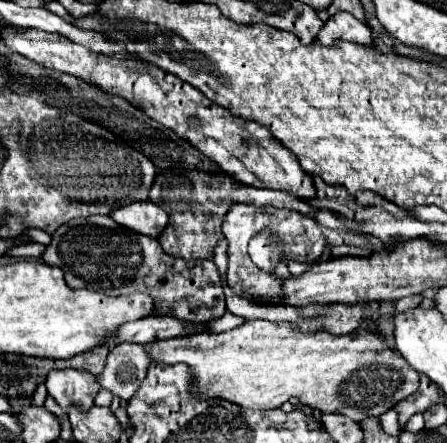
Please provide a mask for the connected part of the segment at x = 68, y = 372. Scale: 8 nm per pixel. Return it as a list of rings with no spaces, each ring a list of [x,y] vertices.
[[[62,369],[50,371],[46,377],[48,395],[56,399],[60,407],[78,405],[88,411],[94,405],[94,397],[100,391],[94,373],[82,373],[78,369]]]

